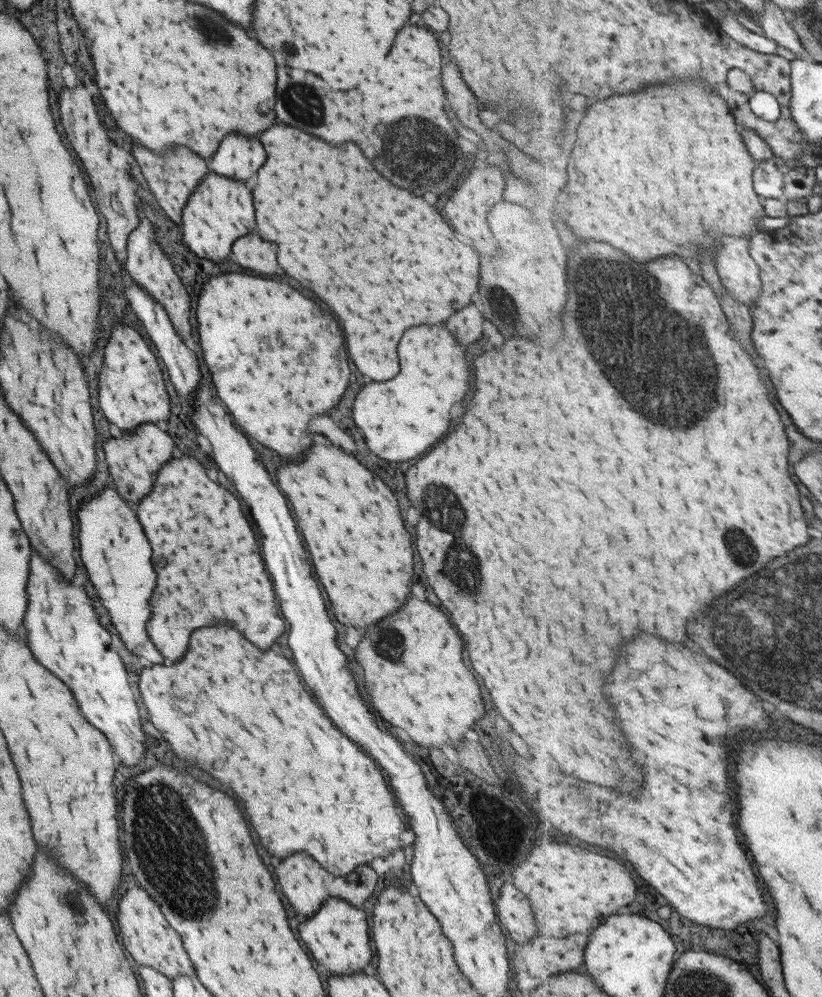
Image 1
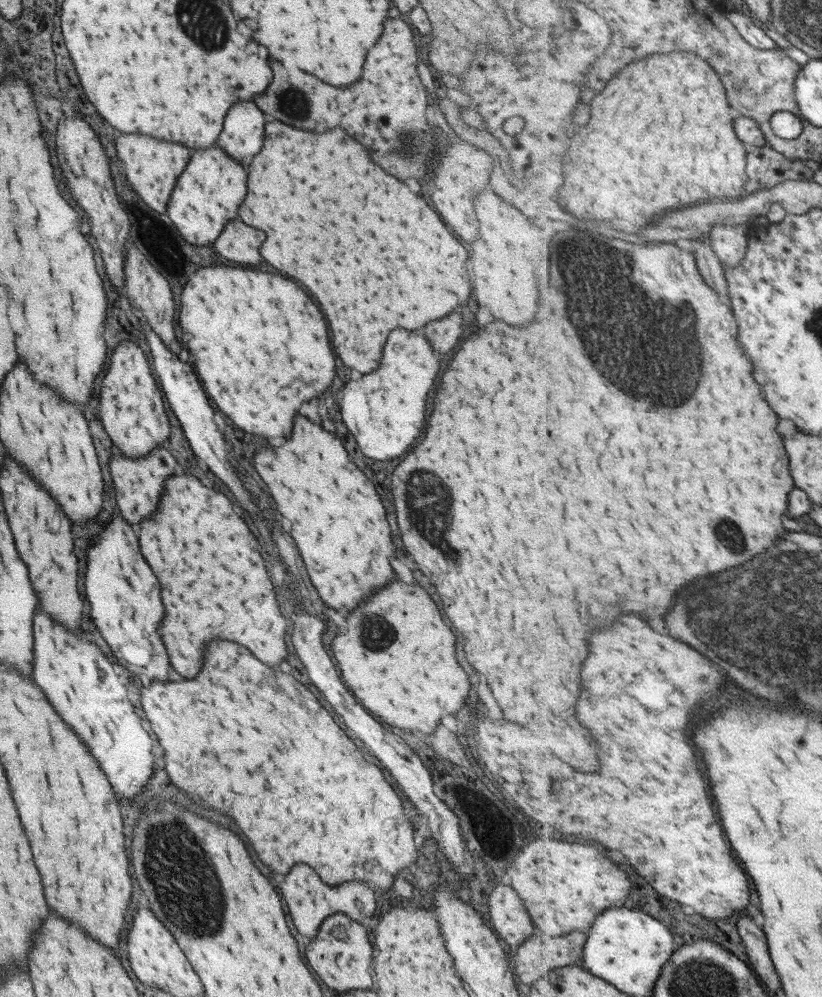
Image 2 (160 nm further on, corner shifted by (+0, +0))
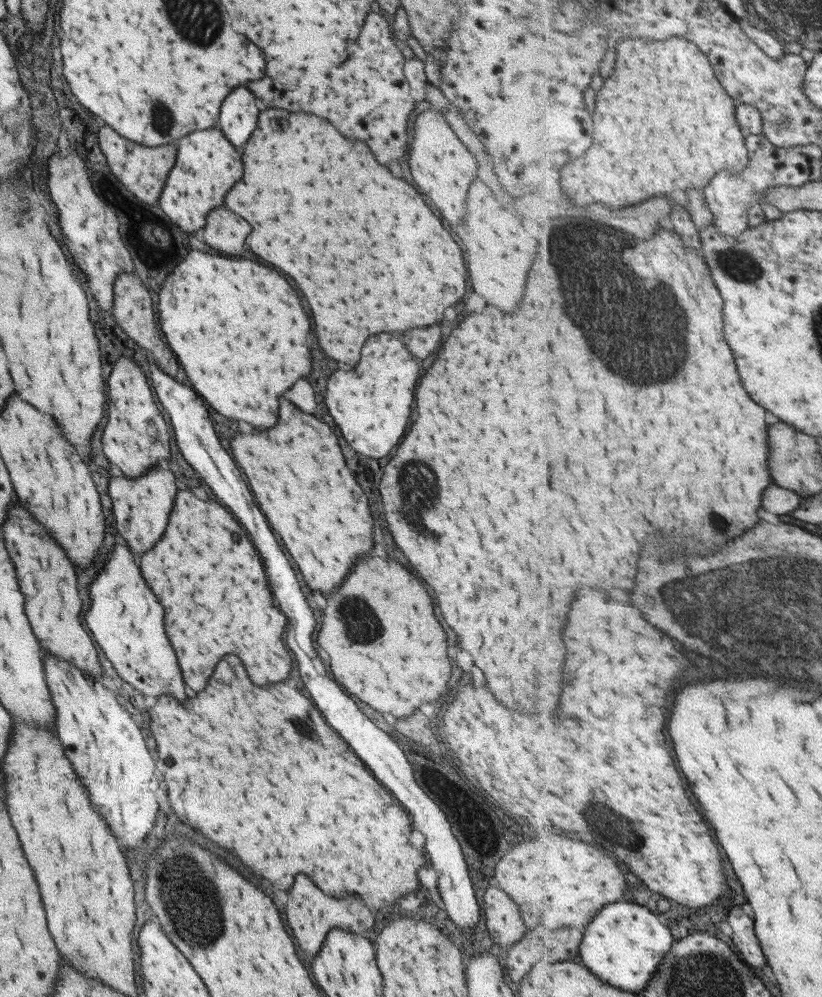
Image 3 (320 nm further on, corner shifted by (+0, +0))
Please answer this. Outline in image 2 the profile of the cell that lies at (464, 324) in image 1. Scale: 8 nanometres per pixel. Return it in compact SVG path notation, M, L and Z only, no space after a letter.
M447 314L441 320L429 322L423 326L423 336L429 340L429 346L437 354L453 352L453 348L459 344L463 336L463 322L459 314Z

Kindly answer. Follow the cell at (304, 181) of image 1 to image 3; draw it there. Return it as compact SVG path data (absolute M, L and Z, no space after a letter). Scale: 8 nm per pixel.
M263 110L257 116L257 130L251 132L243 146L243 176L229 188L225 194L225 206L249 222L251 232L245 238L245 244L249 250L269 264L273 264L277 270L285 272L295 286L301 290L309 312L313 320L313 332L317 338L317 346L321 352L337 362L355 366L355 354L361 348L361 340L365 340L371 334L377 332L393 332L393 330L407 330L407 328L419 328L419 326L431 326L437 320L441 320L441 314L447 306L455 304L465 294L465 266L459 246L451 240L451 236L443 230L441 222L433 216L433 212L427 208L427 204L421 200L421 196L413 190L411 184L395 178L387 168L377 164L371 156L371 152L357 140L345 140L337 130L327 124L325 120L317 120L311 114L293 114L293 112L281 112L281 110Z

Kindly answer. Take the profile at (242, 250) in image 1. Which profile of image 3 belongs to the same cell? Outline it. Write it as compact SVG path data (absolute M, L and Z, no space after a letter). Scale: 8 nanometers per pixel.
M223 206L213 208L205 216L203 240L219 252L241 254L245 248L243 240L247 234L249 234L249 224Z

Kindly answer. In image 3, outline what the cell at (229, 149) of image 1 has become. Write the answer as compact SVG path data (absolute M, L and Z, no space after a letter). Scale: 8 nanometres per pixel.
M237 86L221 102L217 124L233 146L241 146L255 130L257 112L253 94L247 88Z

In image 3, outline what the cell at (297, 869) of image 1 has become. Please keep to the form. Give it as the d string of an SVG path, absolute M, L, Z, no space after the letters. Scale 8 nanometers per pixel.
M297 874L295 880L293 880L293 886L287 894L287 904L285 904L285 920L287 920L287 926L299 946L301 952L305 952L305 958L311 960L323 944L325 935L332 928L341 928L341 930L347 930L347 932L353 932L353 934L359 934L359 932L365 932L371 928L373 924L373 916L371 912L361 904L361 900L357 900L355 896L347 896L347 898L341 898L341 900L335 900L335 898L329 898L325 894L321 894L319 888L315 888L307 876L303 874Z

